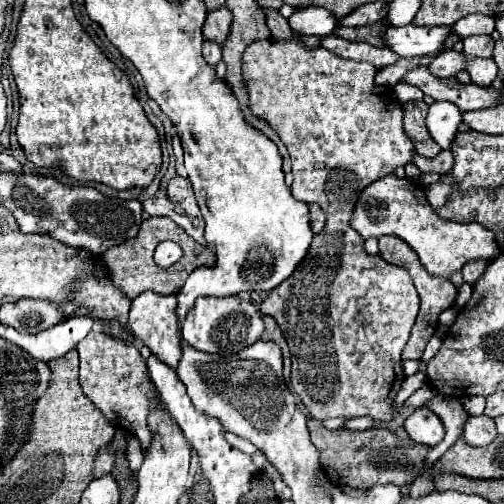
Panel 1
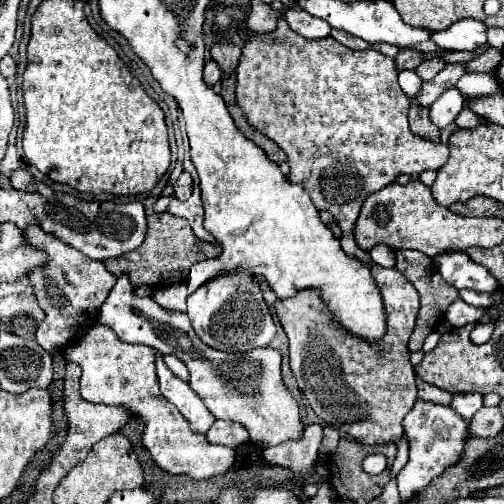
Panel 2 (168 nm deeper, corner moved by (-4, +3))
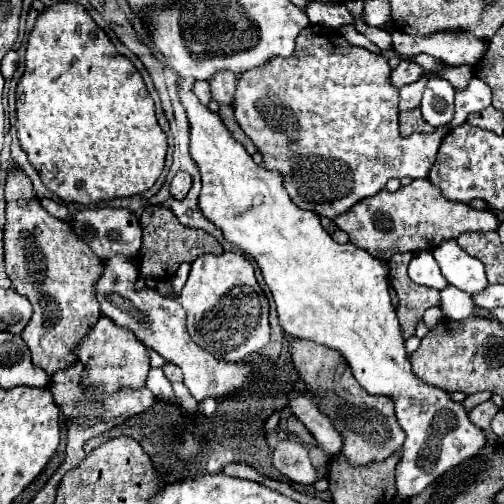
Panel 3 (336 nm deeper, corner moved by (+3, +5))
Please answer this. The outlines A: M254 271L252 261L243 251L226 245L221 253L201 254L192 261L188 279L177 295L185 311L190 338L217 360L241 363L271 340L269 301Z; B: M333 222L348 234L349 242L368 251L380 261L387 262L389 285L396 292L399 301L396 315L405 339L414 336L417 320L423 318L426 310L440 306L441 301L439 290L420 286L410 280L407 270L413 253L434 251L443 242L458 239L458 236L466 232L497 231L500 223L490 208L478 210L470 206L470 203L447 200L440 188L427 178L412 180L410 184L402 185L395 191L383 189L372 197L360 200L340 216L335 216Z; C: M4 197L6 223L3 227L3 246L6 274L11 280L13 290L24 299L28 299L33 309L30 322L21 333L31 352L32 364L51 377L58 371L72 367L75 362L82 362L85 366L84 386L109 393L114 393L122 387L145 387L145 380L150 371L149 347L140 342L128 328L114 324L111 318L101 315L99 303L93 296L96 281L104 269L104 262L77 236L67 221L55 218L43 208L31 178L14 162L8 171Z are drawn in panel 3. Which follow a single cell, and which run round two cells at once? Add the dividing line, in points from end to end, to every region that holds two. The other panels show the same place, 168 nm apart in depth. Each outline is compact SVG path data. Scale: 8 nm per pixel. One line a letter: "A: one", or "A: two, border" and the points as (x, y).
A: one
B: two, border (412, 253), (410, 251), (395, 253), (387, 262)
C: two, border (100, 314), (90, 332), (78, 344), (77, 354), (79, 360)

